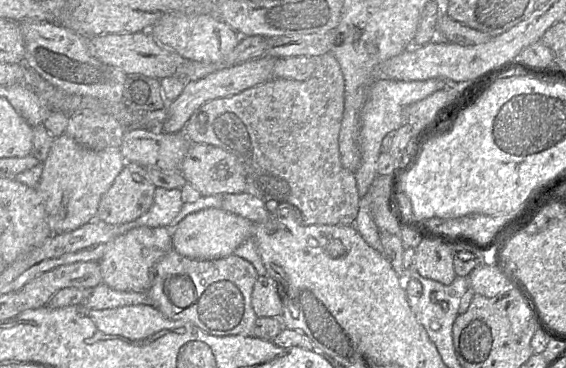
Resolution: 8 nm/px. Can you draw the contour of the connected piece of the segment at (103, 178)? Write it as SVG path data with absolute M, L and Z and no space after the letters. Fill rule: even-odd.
M67 135L54 139L37 191L40 194L53 235L74 231L97 219L102 196L109 190L126 162L119 149L95 151Z

